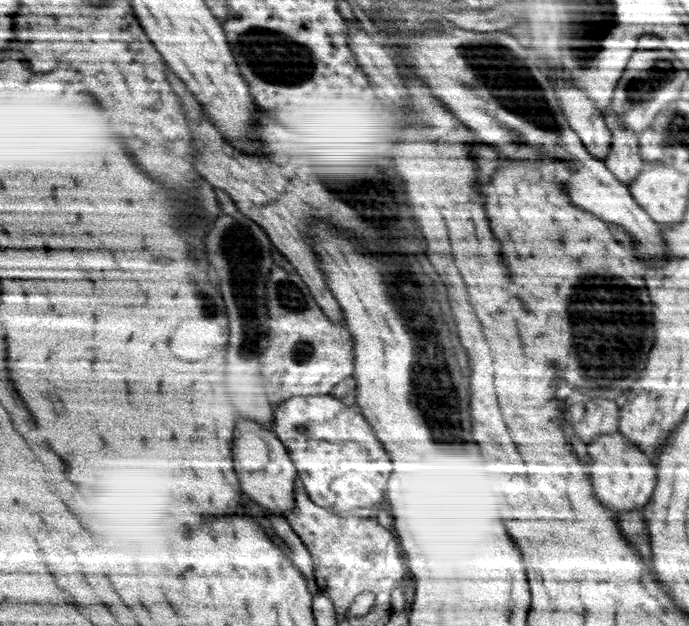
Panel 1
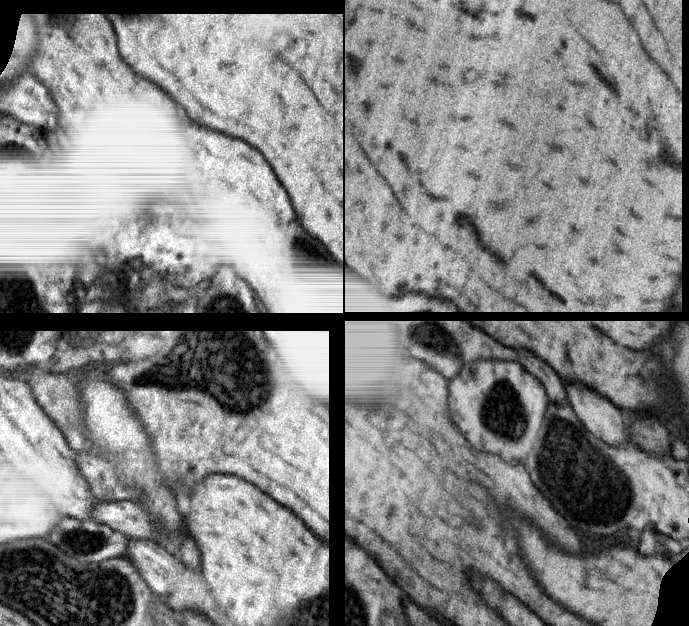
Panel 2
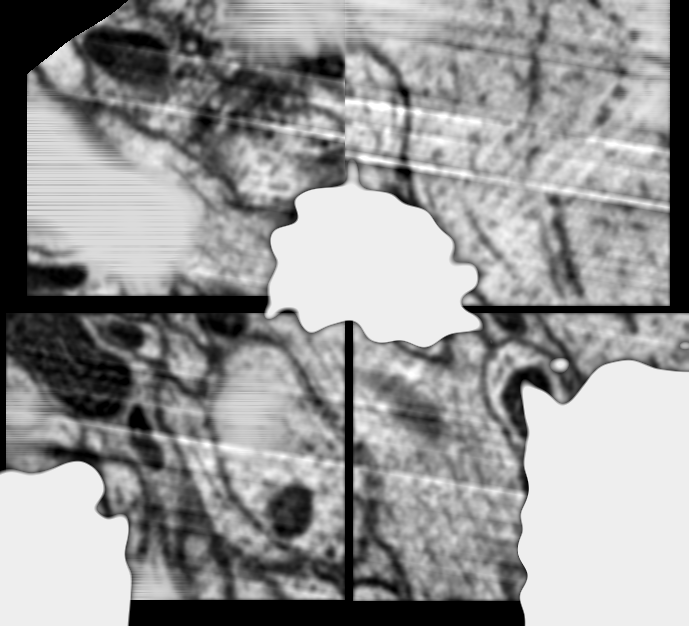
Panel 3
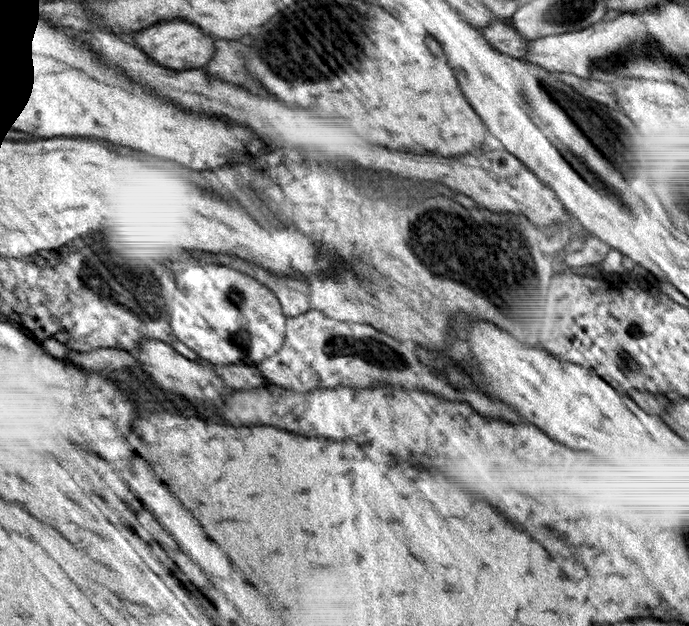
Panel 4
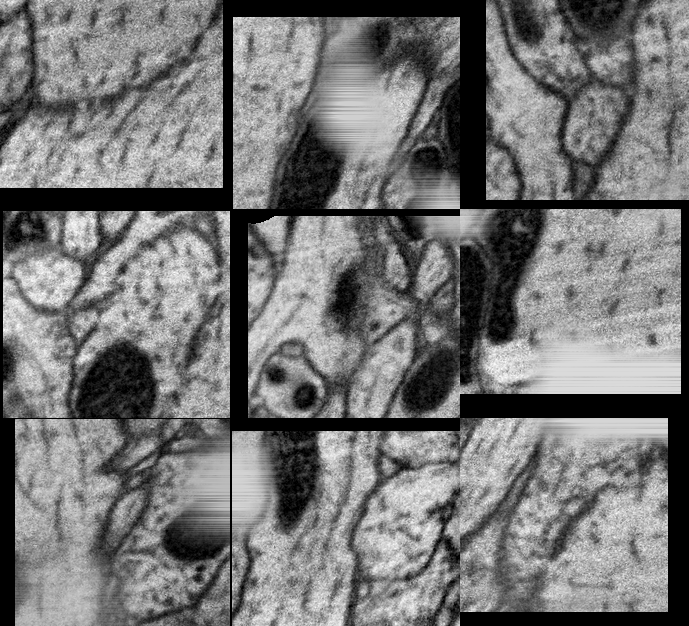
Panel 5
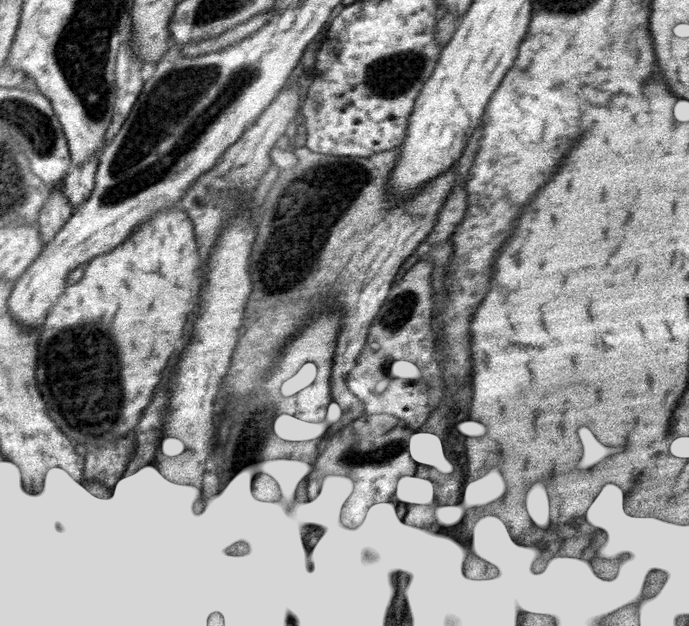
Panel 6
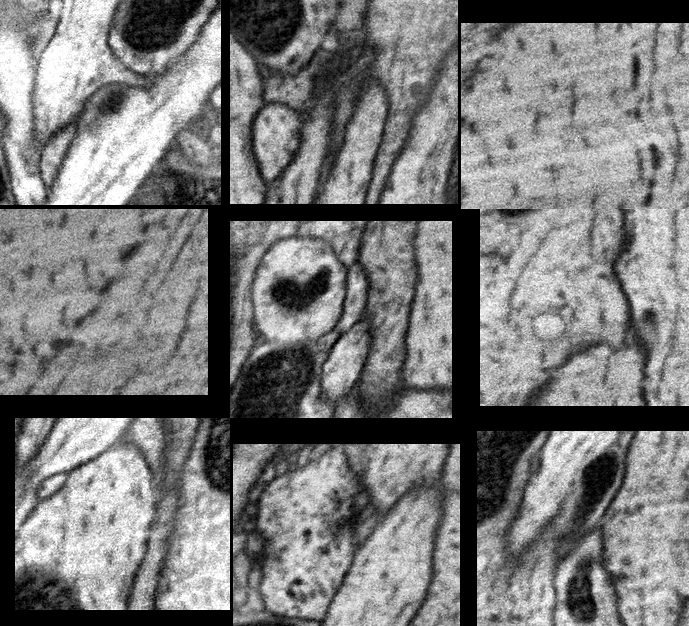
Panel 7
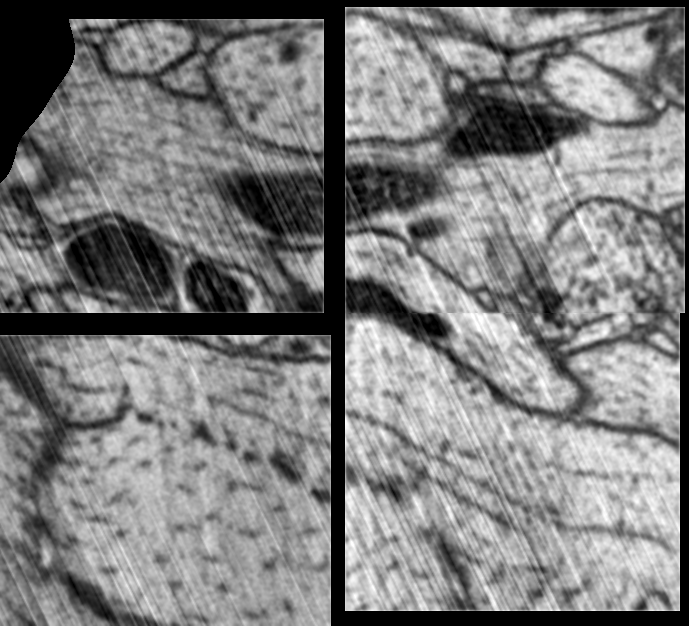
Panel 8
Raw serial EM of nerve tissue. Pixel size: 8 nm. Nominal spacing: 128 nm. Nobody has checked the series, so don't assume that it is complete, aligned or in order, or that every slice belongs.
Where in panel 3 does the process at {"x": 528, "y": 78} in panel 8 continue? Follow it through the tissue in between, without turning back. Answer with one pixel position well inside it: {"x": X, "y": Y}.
{"x": 145, "y": 338}

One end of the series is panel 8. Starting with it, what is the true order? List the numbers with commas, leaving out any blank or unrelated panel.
8, 3, 2, 7, 4, 6, 1, 5

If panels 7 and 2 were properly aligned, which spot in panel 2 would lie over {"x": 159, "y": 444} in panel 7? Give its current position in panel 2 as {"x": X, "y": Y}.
{"x": 198, "y": 448}

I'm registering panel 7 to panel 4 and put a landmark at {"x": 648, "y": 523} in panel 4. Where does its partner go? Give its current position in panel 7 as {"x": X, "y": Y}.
{"x": 514, "y": 253}

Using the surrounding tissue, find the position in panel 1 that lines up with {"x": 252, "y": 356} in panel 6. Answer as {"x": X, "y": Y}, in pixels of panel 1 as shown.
{"x": 438, "y": 331}

